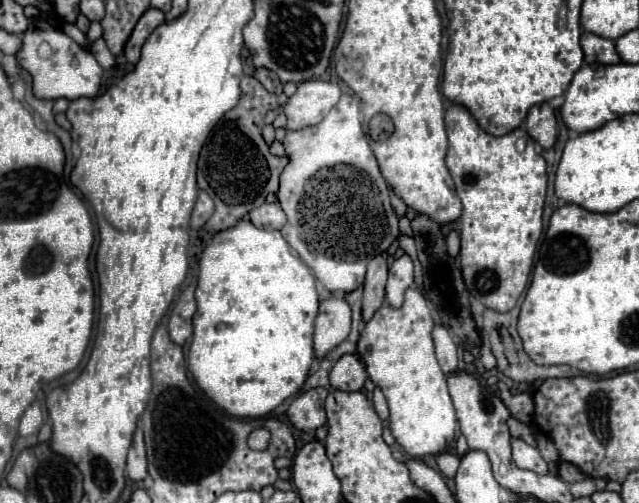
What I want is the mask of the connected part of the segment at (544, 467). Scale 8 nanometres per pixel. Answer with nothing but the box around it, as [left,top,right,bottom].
[511,439,549,475]

